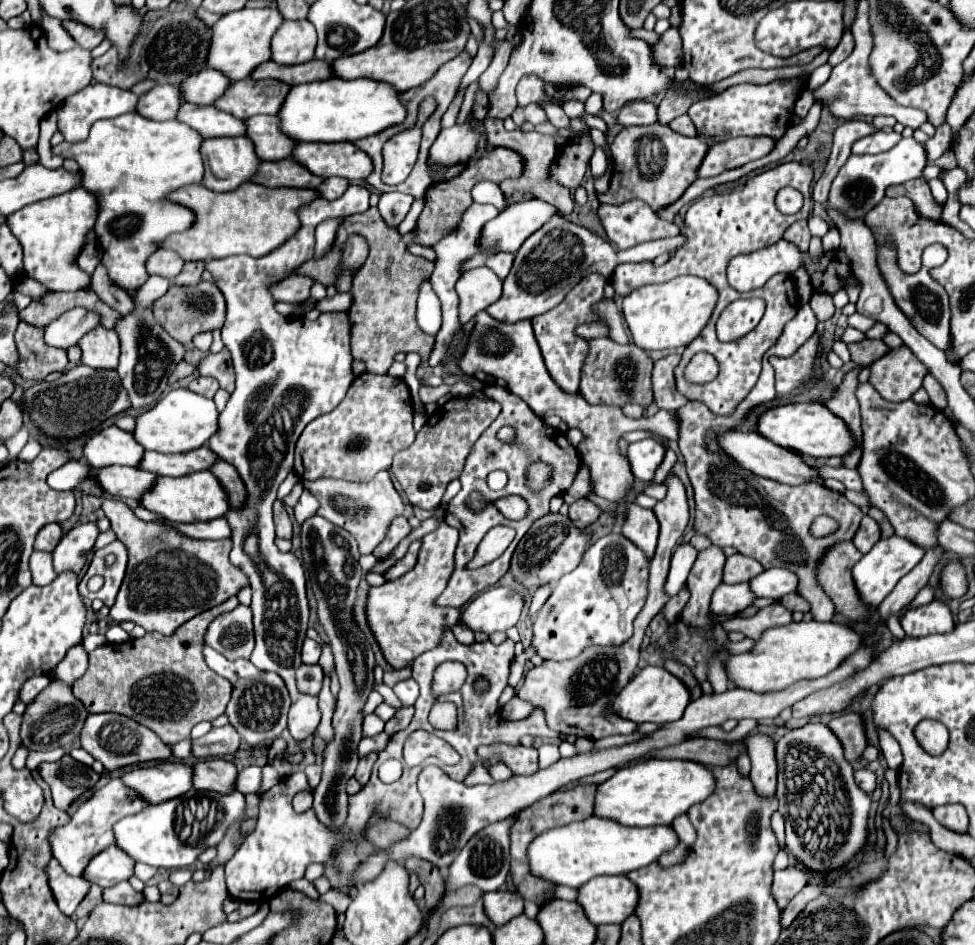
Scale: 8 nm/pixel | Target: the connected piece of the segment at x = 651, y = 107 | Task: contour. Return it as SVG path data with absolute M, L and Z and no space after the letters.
M635 101L619 111L621 125L649 125L657 121L657 105L651 101Z

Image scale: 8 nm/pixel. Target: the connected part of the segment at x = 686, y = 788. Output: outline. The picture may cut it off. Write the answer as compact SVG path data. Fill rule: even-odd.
M651 759L631 767L617 769L611 779L597 785L593 801L593 817L611 819L629 827L649 827L649 825L671 825L671 821L695 803L701 803L709 793L713 793L715 779L705 765Z

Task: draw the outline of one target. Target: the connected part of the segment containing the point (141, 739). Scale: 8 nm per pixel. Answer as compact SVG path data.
M99 713L89 715L81 729L81 747L91 753L97 761L105 765L107 771L115 771L127 765L143 763L143 761L165 761L171 759L171 749L153 735L147 727L141 727L137 721L117 715L117 713Z

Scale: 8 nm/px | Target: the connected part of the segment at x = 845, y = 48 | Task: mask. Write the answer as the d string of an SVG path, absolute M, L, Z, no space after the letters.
M847 29L845 33L843 33L843 39L841 39L841 43L839 43L839 47L831 53L831 57L829 57L829 65L837 65L837 63L841 63L841 59L847 59L847 55L853 51L853 35L851 35L851 29Z

